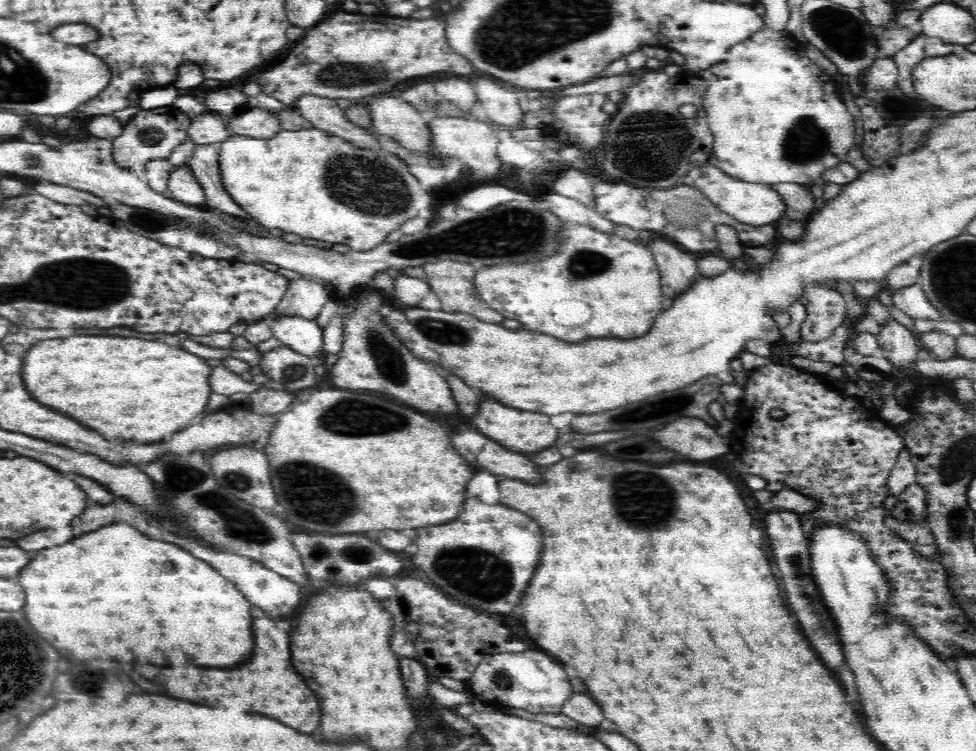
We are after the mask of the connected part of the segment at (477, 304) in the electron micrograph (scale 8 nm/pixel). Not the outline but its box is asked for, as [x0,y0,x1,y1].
[422,260,505,324]

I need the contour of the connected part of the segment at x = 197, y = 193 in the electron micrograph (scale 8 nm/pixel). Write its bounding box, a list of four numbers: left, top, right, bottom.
[168,166,205,205]

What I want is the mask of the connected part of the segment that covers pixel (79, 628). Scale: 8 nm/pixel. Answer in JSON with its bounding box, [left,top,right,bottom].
[18,524,254,668]

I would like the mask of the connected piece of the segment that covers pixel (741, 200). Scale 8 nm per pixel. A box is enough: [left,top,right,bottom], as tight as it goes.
[682,162,786,226]

